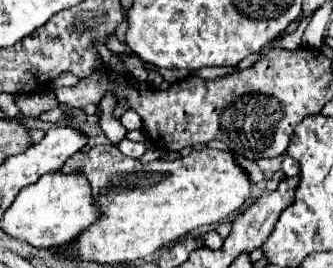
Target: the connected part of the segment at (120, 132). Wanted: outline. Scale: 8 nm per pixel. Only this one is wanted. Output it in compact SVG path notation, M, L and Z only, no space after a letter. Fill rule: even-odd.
M110 95L100 101L100 113L102 113L102 117L100 117L100 127L102 127L104 135L106 135L114 145L120 143L120 139L124 139L124 135L126 135L126 129L124 129L124 125L122 125L120 121L116 121L116 117L112 115L112 97L110 97Z

